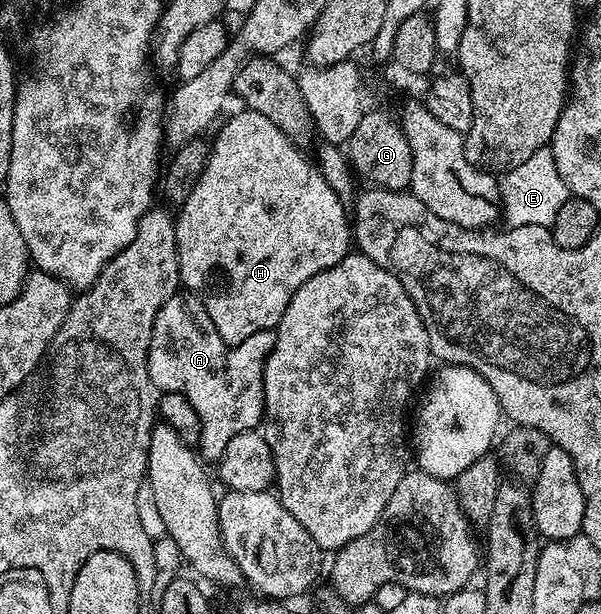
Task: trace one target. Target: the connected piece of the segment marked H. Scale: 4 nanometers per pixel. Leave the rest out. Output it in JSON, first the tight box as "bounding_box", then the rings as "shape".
{"bounding_box":[175,111,351,346],"shape":[[[240,111],[218,130],[217,137],[212,137],[209,157],[203,174],[195,182],[189,197],[179,205],[178,212],[181,213],[176,213],[175,216],[181,284],[203,302],[211,322],[215,322],[215,330],[219,334],[219,338],[223,338],[223,342],[230,346],[242,344],[247,339],[247,334],[259,334],[276,329],[277,324],[283,318],[283,310],[287,310],[287,302],[291,302],[295,290],[299,290],[299,286],[303,286],[303,282],[307,282],[307,278],[315,278],[315,274],[335,266],[351,252],[351,216],[347,211],[347,205],[341,202],[334,190],[328,186],[318,165],[310,157],[309,161],[301,153],[304,151],[289,140],[287,134],[283,134],[283,130],[279,130],[279,126],[275,126],[275,122],[271,122],[271,118],[263,118],[263,114],[258,112]]]}

